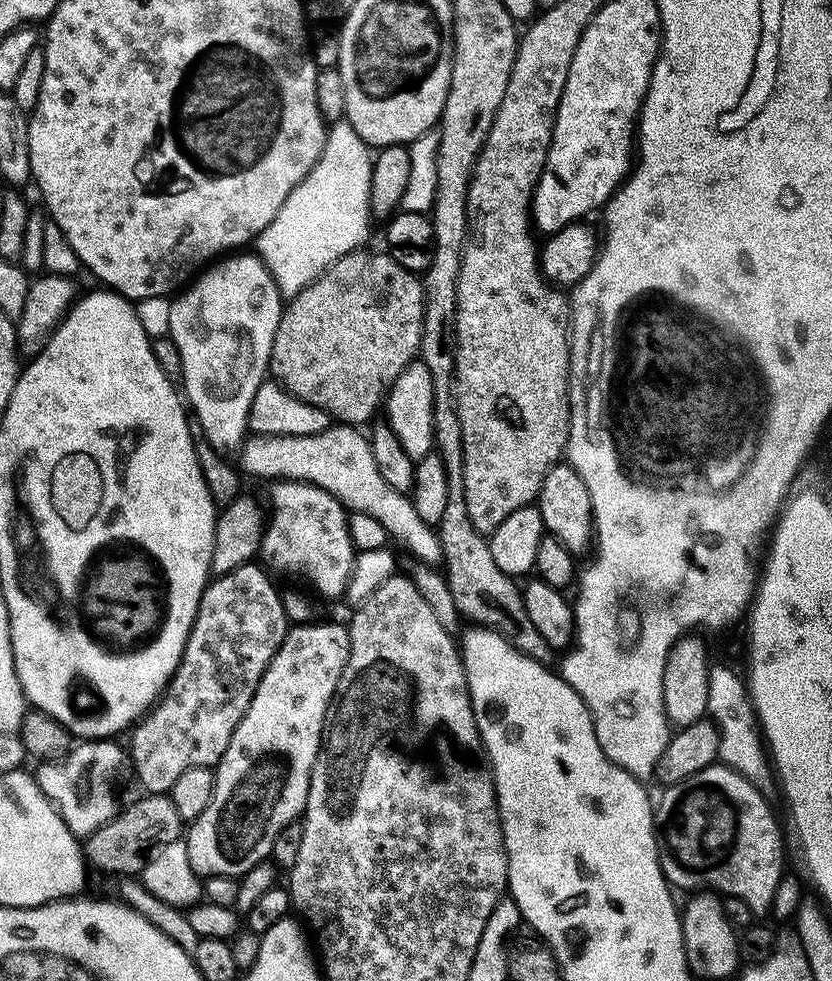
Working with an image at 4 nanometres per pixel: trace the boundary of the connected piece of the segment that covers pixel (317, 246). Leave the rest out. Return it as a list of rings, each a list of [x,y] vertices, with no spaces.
[[[339,120],[328,128],[328,138],[318,162],[290,194],[290,198],[282,202],[282,210],[278,210],[274,222],[270,222],[270,226],[266,226],[266,230],[262,230],[262,234],[254,241],[255,251],[270,270],[281,297],[297,296],[311,280],[317,280],[338,258],[357,251],[363,245],[360,243],[367,238],[368,231],[372,228],[372,220],[374,221],[370,202],[373,159],[369,145],[365,144],[362,138],[358,138],[354,126],[350,126],[348,120]]]

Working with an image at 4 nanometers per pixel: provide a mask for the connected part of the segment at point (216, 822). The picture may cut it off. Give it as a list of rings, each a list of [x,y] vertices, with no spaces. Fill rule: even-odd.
[[[316,623],[289,627],[282,646],[278,646],[278,654],[274,654],[270,666],[266,666],[266,674],[262,674],[258,690],[254,690],[254,698],[230,738],[230,746],[226,746],[226,754],[222,754],[220,763],[214,769],[216,781],[210,806],[202,810],[197,820],[191,821],[186,832],[190,866],[194,866],[201,878],[239,878],[255,864],[265,863],[271,857],[274,838],[278,838],[278,834],[288,824],[299,821],[304,815],[326,710],[350,658],[350,634],[347,627],[343,623]]]

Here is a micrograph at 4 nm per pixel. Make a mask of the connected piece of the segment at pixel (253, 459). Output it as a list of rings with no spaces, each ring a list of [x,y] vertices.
[[[343,422],[318,434],[309,436],[258,436],[249,435],[239,449],[239,467],[252,476],[261,476],[267,482],[277,480],[301,480],[307,484],[334,494],[338,502],[348,512],[370,514],[386,526],[389,537],[397,540],[409,553],[409,557],[420,560],[429,566],[441,563],[443,552],[437,529],[422,522],[414,510],[411,495],[386,486],[382,474],[378,474],[378,465],[374,463],[372,447],[368,445],[368,436],[359,427]]]

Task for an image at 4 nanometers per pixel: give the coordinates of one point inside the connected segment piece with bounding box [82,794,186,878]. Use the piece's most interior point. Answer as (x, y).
(121, 847)

